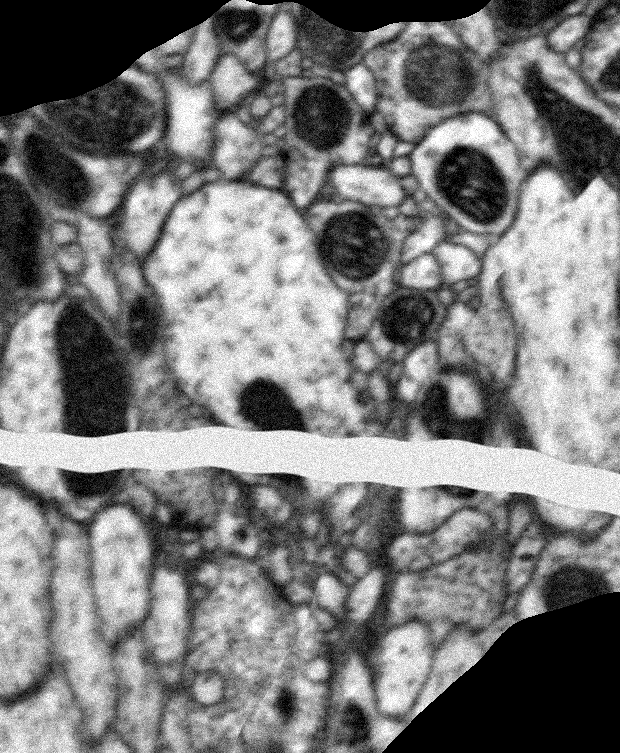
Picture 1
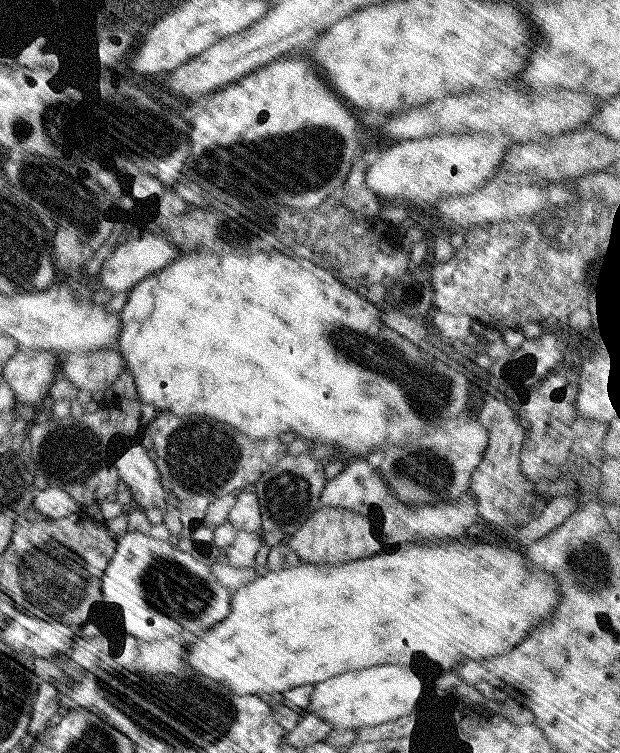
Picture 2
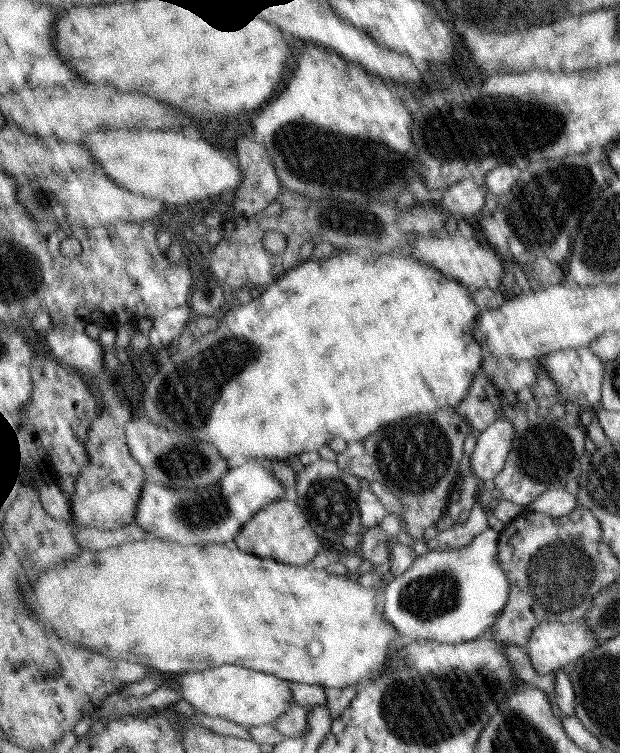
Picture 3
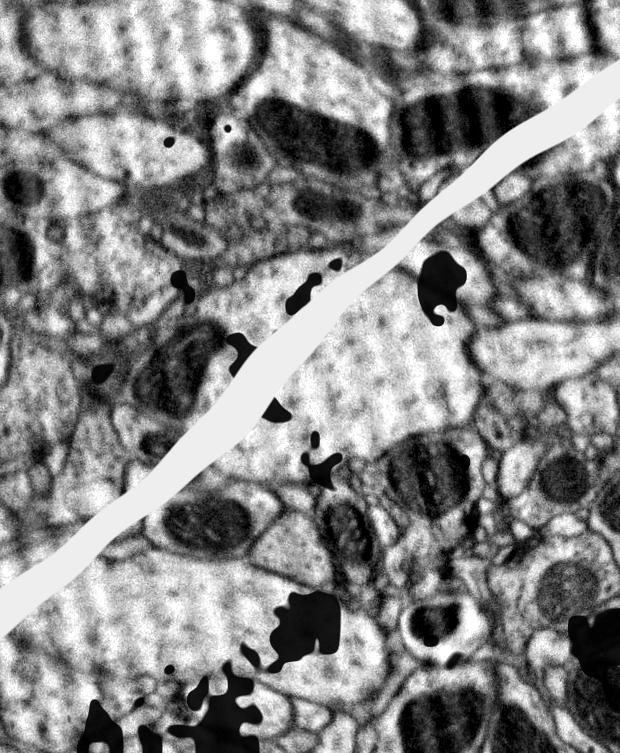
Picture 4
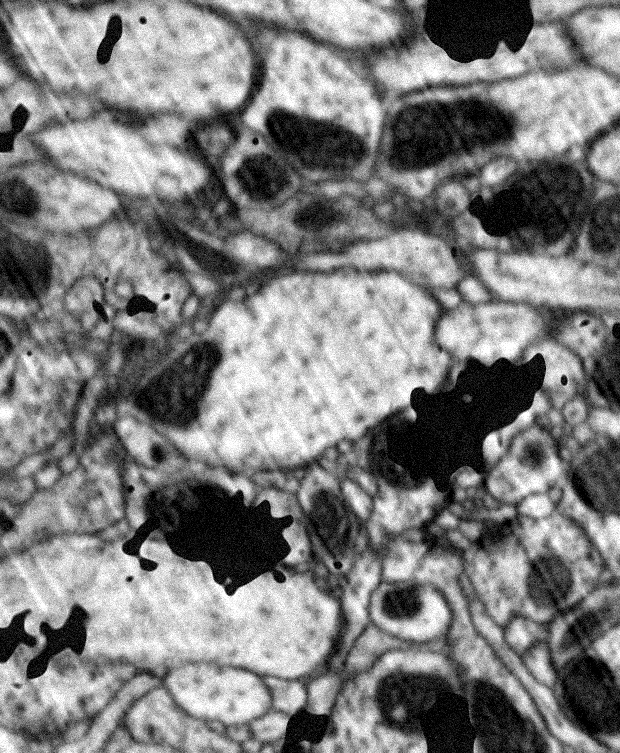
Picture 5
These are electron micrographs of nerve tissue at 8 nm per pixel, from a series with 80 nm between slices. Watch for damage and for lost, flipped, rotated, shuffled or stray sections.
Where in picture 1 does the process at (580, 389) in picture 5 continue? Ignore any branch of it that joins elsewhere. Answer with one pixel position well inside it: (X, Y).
(231, 82)

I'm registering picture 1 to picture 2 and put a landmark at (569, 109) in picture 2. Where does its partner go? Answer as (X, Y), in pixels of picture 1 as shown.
(97, 741)

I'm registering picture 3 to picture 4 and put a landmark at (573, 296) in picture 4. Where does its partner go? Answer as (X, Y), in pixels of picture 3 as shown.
(553, 273)

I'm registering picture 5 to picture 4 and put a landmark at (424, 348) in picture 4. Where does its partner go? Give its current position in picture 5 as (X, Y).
(411, 333)

